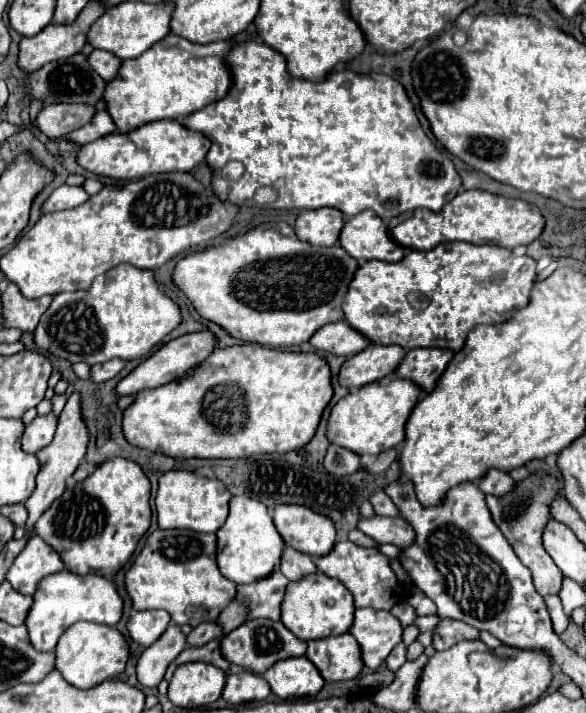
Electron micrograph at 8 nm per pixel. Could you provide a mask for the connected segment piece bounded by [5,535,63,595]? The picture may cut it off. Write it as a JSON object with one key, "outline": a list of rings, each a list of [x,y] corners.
{"outline":[[[31,535],[25,549],[15,557],[11,569],[5,575],[5,581],[23,595],[33,595],[39,581],[51,573],[63,571],[63,561],[59,555],[43,543],[37,535]]]}

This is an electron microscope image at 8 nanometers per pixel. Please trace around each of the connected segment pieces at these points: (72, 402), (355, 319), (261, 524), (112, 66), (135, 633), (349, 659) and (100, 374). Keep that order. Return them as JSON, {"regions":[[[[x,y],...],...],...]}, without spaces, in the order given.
{"regions":[[[[77,391],[71,393],[71,397],[67,399],[61,415],[59,415],[59,425],[57,425],[57,433],[51,441],[51,445],[43,447],[37,457],[41,461],[41,471],[37,475],[37,489],[31,495],[31,499],[25,501],[25,507],[29,511],[29,519],[27,519],[27,529],[33,529],[33,523],[39,519],[39,515],[59,497],[63,495],[69,477],[75,473],[75,469],[79,467],[79,463],[83,461],[85,453],[87,453],[87,445],[89,445],[89,431],[87,425],[83,421],[83,411],[81,411],[81,395]]],[[[465,241],[439,243],[431,251],[409,251],[397,263],[363,263],[351,281],[351,291],[347,291],[343,313],[347,323],[369,341],[413,349],[407,351],[395,375],[431,393],[453,359],[453,351],[465,345],[467,333],[475,325],[507,321],[511,311],[529,303],[537,279],[535,265],[533,257],[515,257],[499,245],[473,245]]],[[[245,495],[233,497],[229,503],[229,515],[217,531],[217,567],[221,575],[231,579],[235,585],[255,583],[279,567],[283,549],[283,539],[277,533],[267,507]]],[[[95,49],[95,51],[89,55],[89,63],[91,63],[91,67],[95,67],[95,71],[97,71],[103,79],[111,81],[111,79],[115,79],[115,75],[119,73],[123,61],[121,61],[117,55],[109,53],[109,51]]],[[[141,611],[131,615],[127,629],[135,643],[149,647],[151,643],[157,641],[157,637],[167,629],[169,623],[171,617],[167,615],[167,611]]],[[[351,633],[339,637],[325,637],[307,643],[305,657],[319,669],[325,681],[345,681],[359,675],[363,661],[359,655],[359,643]]],[[[111,359],[107,363],[99,363],[99,365],[91,367],[91,381],[101,383],[101,381],[107,381],[107,379],[113,379],[115,375],[121,373],[123,367],[125,367],[123,359]]]]}

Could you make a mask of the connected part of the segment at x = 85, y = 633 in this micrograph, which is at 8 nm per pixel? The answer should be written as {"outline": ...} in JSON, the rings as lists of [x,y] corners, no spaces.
{"outline":[[[75,623],[71,625],[59,639],[55,647],[55,669],[63,675],[63,679],[79,689],[91,689],[105,679],[119,675],[129,659],[129,643],[125,637],[107,625],[97,623]]]}

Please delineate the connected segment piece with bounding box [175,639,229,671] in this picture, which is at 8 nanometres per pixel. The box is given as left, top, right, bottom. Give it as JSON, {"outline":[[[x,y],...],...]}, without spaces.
{"outline":[[[219,639],[211,641],[211,643],[205,643],[201,647],[187,647],[185,651],[179,653],[179,657],[175,659],[177,665],[183,665],[183,663],[191,663],[191,661],[203,661],[203,663],[211,663],[215,667],[221,667],[223,671],[229,667],[229,663],[223,659],[221,651],[219,651]]]}

